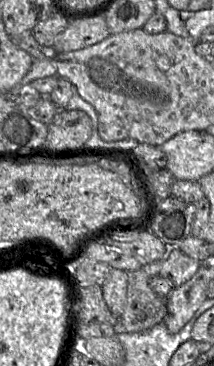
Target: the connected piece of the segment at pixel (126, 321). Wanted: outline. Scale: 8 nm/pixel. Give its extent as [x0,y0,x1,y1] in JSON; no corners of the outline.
[115,267,167,334]

